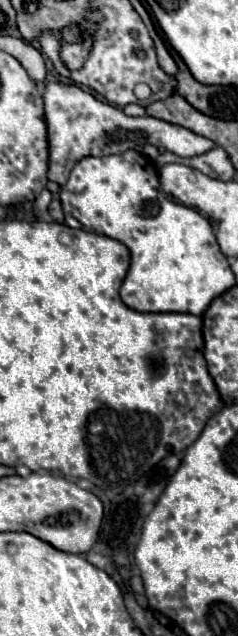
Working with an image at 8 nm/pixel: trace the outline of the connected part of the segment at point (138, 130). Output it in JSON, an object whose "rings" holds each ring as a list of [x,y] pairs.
{"rings":[[[47,81],[43,87],[45,123],[49,139],[49,181],[65,185],[69,173],[77,161],[83,157],[105,157],[115,153],[125,153],[127,149],[141,149],[143,145],[165,147],[179,157],[195,157],[213,149],[213,141],[195,135],[193,131],[173,125],[155,117],[129,117],[119,107],[101,103],[91,93],[77,85],[63,85],[59,81]]]}

